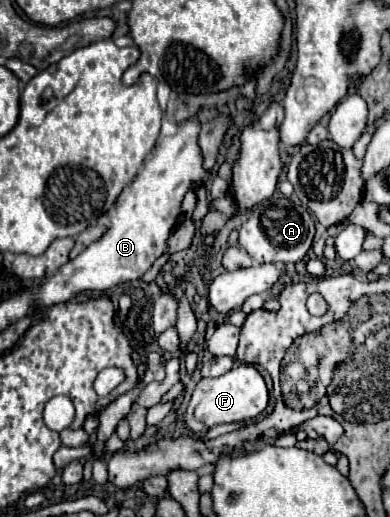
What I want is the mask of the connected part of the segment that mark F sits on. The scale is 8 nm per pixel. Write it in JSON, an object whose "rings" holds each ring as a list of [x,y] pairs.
{"rings":[[[241,364],[237,368],[231,368],[223,376],[199,380],[191,396],[191,406],[187,406],[187,412],[185,412],[185,424],[187,428],[191,428],[191,432],[201,434],[215,424],[247,422],[265,410],[267,400],[269,400],[269,392],[263,376],[253,366]]]}

